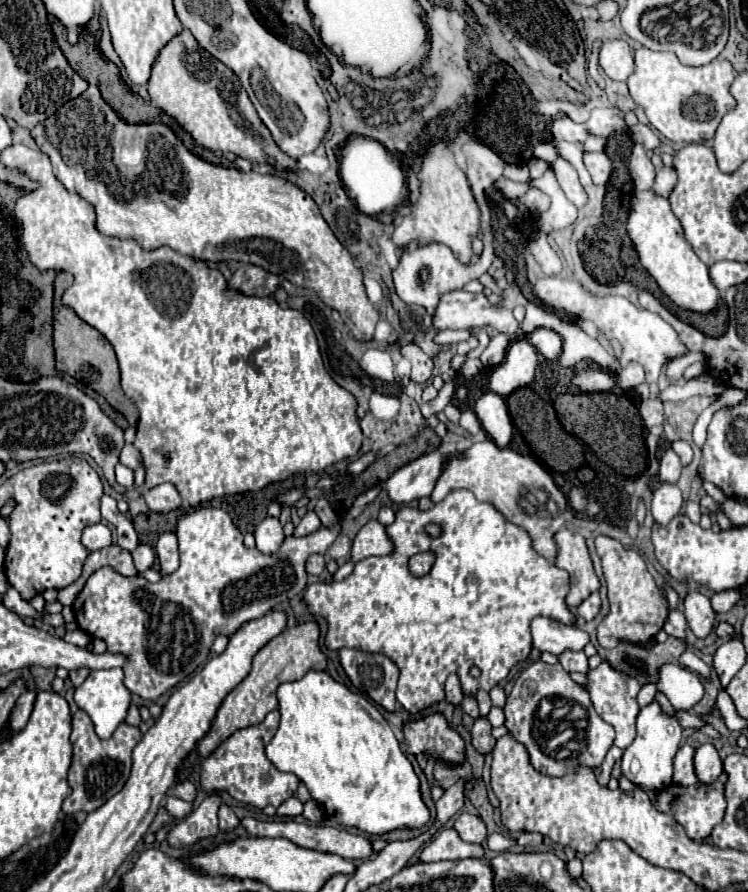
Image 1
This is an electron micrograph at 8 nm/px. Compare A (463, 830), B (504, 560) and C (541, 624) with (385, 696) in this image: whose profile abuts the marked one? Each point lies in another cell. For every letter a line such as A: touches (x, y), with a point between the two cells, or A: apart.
A: apart
B: touches (389, 658)
C: apart

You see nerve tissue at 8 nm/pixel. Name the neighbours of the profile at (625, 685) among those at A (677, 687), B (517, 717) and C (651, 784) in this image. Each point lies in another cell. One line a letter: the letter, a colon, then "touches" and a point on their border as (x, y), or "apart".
A: touches (636, 698)
B: touches (599, 715)
C: touches (636, 729)

